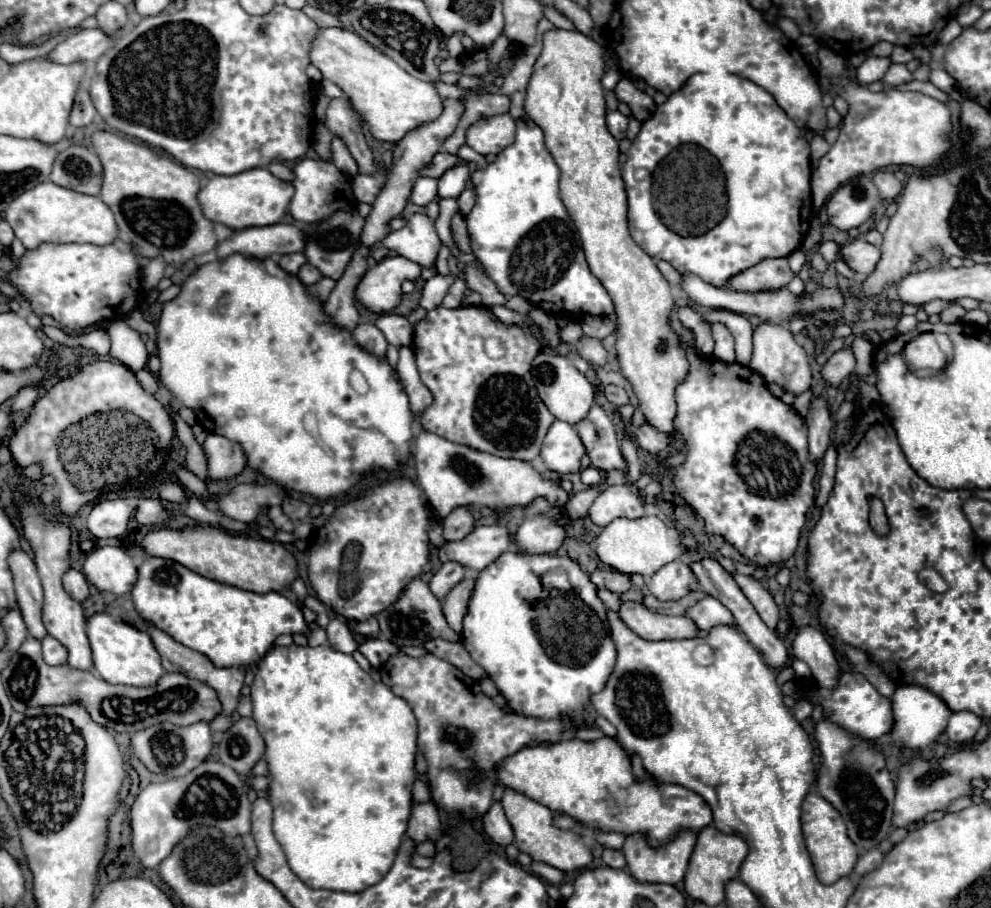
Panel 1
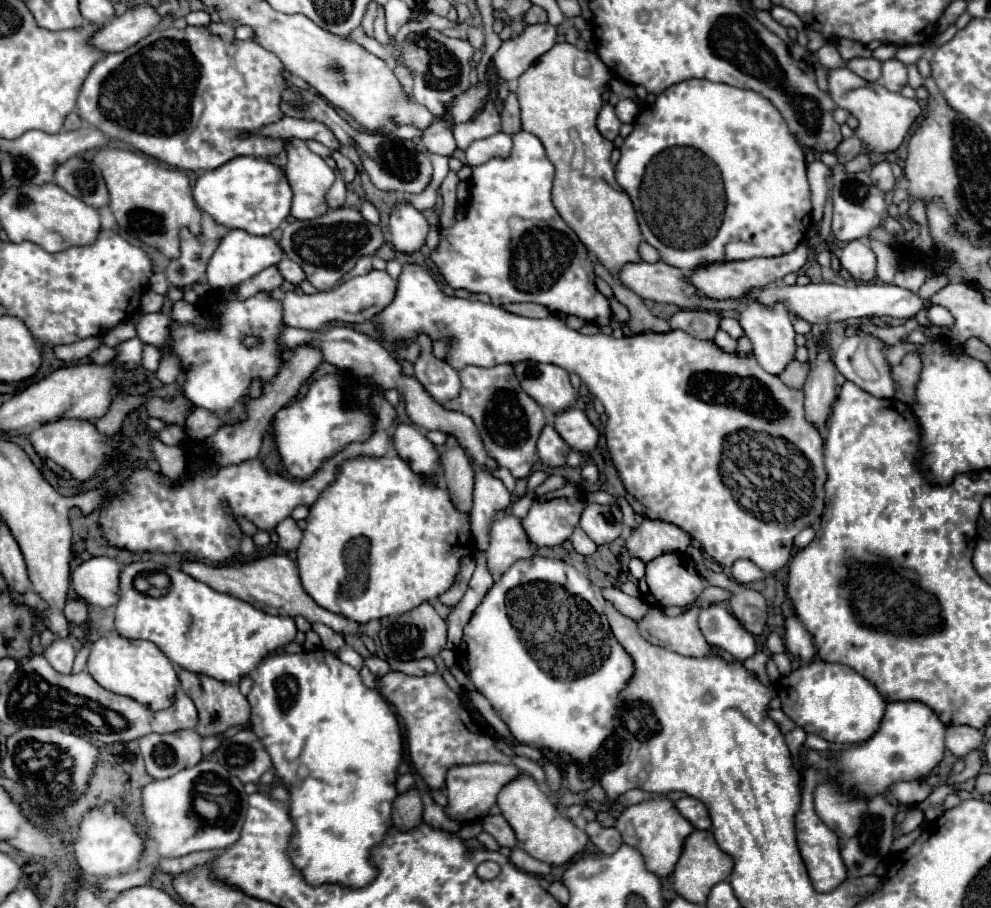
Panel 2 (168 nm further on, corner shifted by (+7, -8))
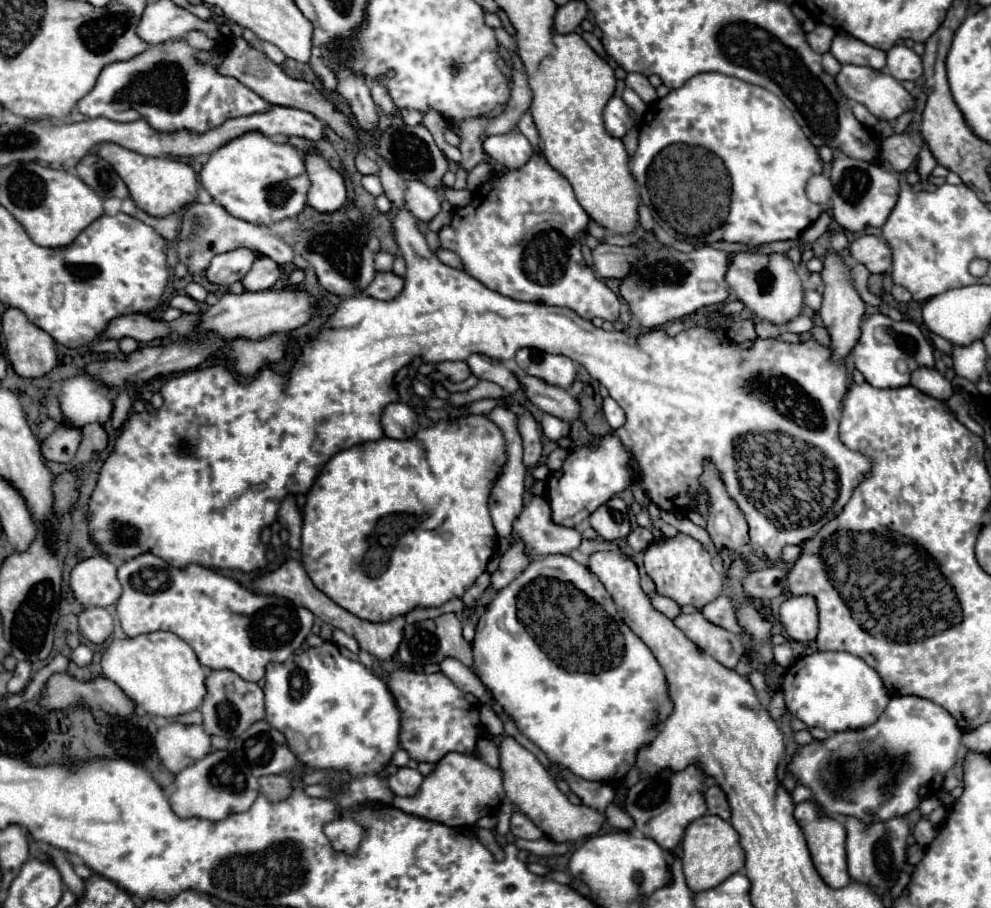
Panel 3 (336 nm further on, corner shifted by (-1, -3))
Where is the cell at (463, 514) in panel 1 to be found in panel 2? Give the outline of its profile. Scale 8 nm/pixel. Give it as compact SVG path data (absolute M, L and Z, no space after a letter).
M447 436L445 450L439 454L439 462L443 470L443 478L439 480L439 484L451 492L451 498L461 512L471 512L475 474L469 464L469 458L465 456L455 436Z

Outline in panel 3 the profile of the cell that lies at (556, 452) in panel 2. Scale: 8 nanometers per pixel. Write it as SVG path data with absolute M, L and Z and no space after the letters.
M543 415L541 417L541 429L549 441L559 441L561 437L567 437L571 431L569 423L563 423L561 419L553 415Z

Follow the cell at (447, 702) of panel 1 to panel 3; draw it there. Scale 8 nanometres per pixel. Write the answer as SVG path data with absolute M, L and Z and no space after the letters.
M395 669L389 675L389 689L401 711L401 747L415 761L437 765L447 753L475 753L475 741L481 735L479 713L465 699L465 693L453 685L443 673L415 673Z

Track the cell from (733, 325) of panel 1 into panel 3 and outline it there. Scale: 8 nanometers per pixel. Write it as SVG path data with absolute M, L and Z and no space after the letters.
M753 317L753 325L755 325L755 331L757 331L757 337L761 337L761 339L767 339L767 337L775 337L775 335L779 335L779 327L773 327L773 325L769 325L767 321L761 321L761 319L757 319L757 317Z

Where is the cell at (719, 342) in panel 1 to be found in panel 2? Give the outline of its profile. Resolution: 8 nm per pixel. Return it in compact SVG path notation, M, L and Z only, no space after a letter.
M719 330L719 332L715 334L715 342L717 342L717 346L721 346L721 348L727 350L727 352L735 352L735 348L737 348L737 340L731 338L725 330Z

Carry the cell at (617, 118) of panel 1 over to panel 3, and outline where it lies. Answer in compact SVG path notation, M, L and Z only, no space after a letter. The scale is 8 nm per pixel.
M611 97L609 103L605 105L603 111L603 121L605 121L605 129L613 135L613 137L623 137L631 127L633 127L633 119L629 115L629 107L623 103L621 97Z

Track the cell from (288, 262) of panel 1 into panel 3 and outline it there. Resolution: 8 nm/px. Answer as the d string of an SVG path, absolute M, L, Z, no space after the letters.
M261 257L253 263L251 271L243 277L243 289L245 291L265 291L269 289L277 279L281 277L279 265L267 257Z

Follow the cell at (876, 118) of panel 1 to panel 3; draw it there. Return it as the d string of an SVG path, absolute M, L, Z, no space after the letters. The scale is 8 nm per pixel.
M843 65L839 75L835 77L841 93L847 99L853 99L857 103L863 103L877 119L883 121L893 121L897 117L901 117L907 111L915 109L915 99L913 95L897 81L891 79L891 75L887 75L885 71L871 71L871 67L857 67L857 65Z

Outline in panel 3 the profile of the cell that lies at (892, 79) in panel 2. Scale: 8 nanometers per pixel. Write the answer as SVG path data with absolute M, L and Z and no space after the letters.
M901 43L893 45L887 51L887 73L897 81L917 81L923 75L921 57Z

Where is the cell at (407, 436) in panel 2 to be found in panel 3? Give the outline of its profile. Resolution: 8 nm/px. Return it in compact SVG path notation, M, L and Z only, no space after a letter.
M391 403L383 411L383 431L391 439L411 439L417 429L417 415L405 403Z

